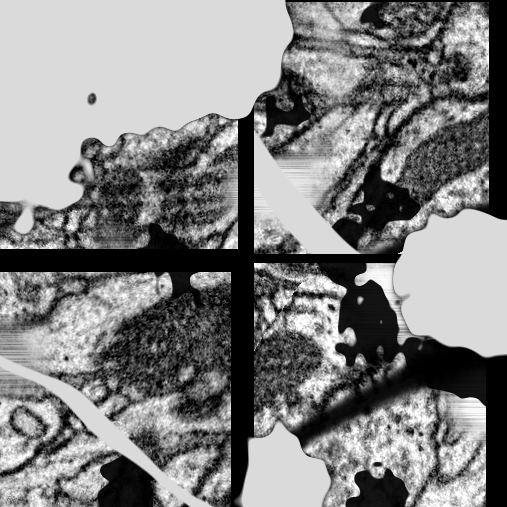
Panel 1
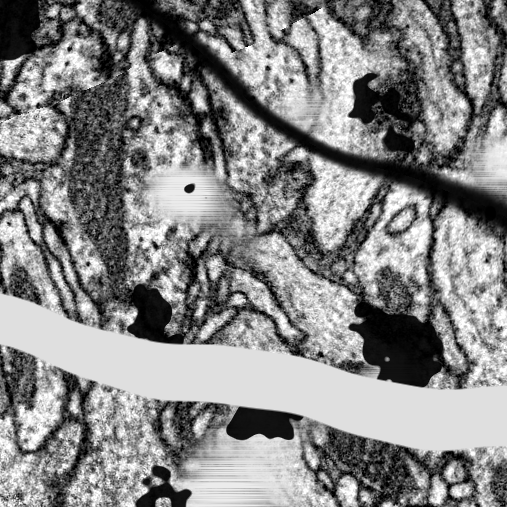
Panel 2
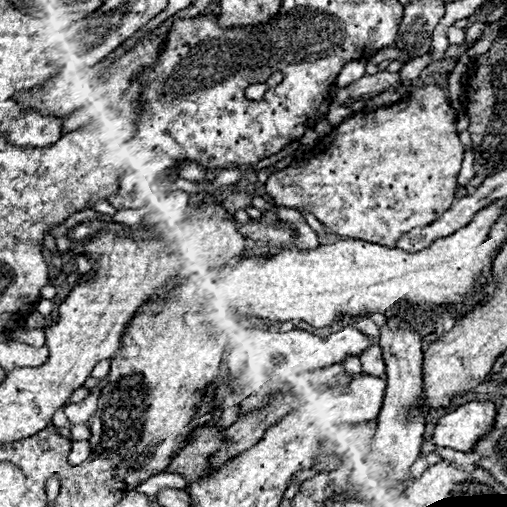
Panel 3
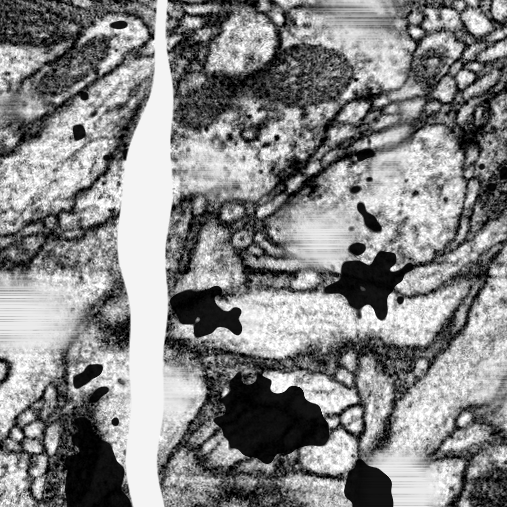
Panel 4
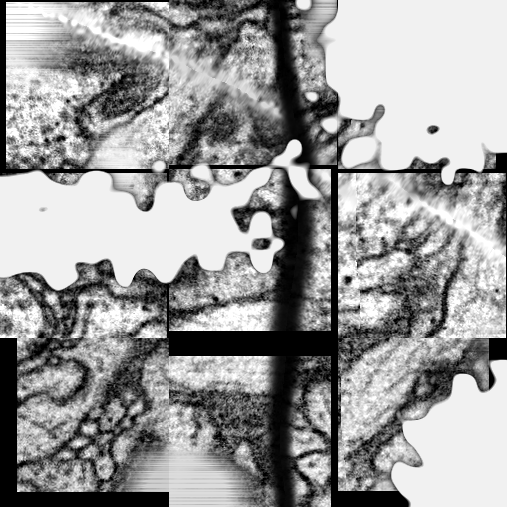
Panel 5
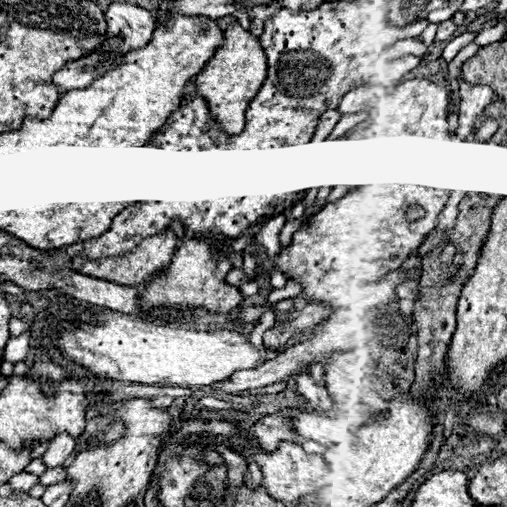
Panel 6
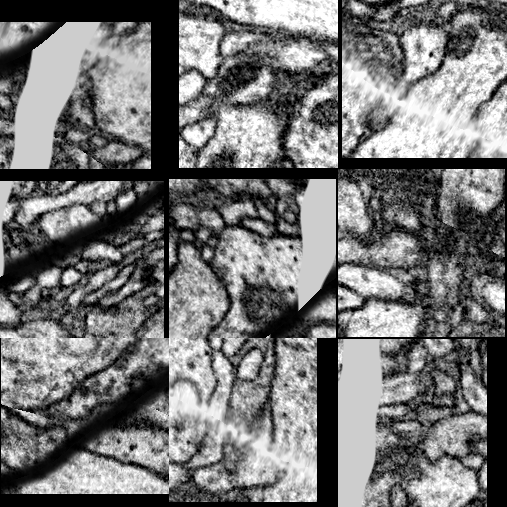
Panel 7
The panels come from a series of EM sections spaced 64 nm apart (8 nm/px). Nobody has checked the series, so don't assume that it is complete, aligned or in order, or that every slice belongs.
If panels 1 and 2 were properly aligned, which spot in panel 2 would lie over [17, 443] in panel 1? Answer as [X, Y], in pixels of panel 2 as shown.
[411, 239]

